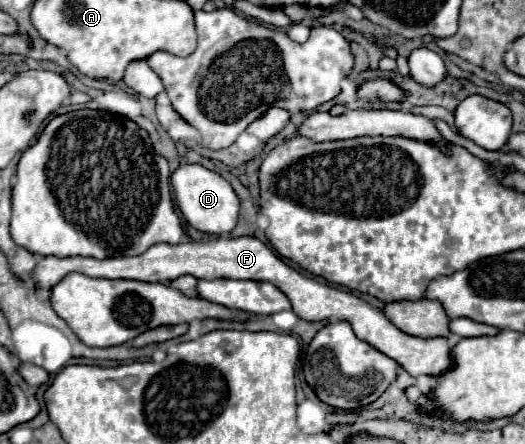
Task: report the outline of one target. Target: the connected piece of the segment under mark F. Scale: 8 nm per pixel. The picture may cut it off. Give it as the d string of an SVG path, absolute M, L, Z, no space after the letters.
M241 236L241 238L213 238L211 242L193 242L185 240L179 244L155 244L149 250L145 250L139 256L121 256L121 258L55 258L47 256L33 274L33 282L37 288L51 290L63 276L69 272L81 272L85 276L93 278L129 278L129 280L143 280L143 282L171 282L183 274L191 274L195 278L235 278L235 280L265 280L281 288L285 296L289 296L293 304L293 312L309 322L319 320L349 320L355 334L369 342L373 348L381 350L389 358L397 360L411 376L441 376L453 368L453 346L449 338L437 336L437 338L419 338L409 336L401 332L395 324L387 320L387 316L379 310L369 306L365 300L337 290L333 286L321 284L313 278L303 276L295 268L287 266L275 252L271 252L261 240L253 236Z

